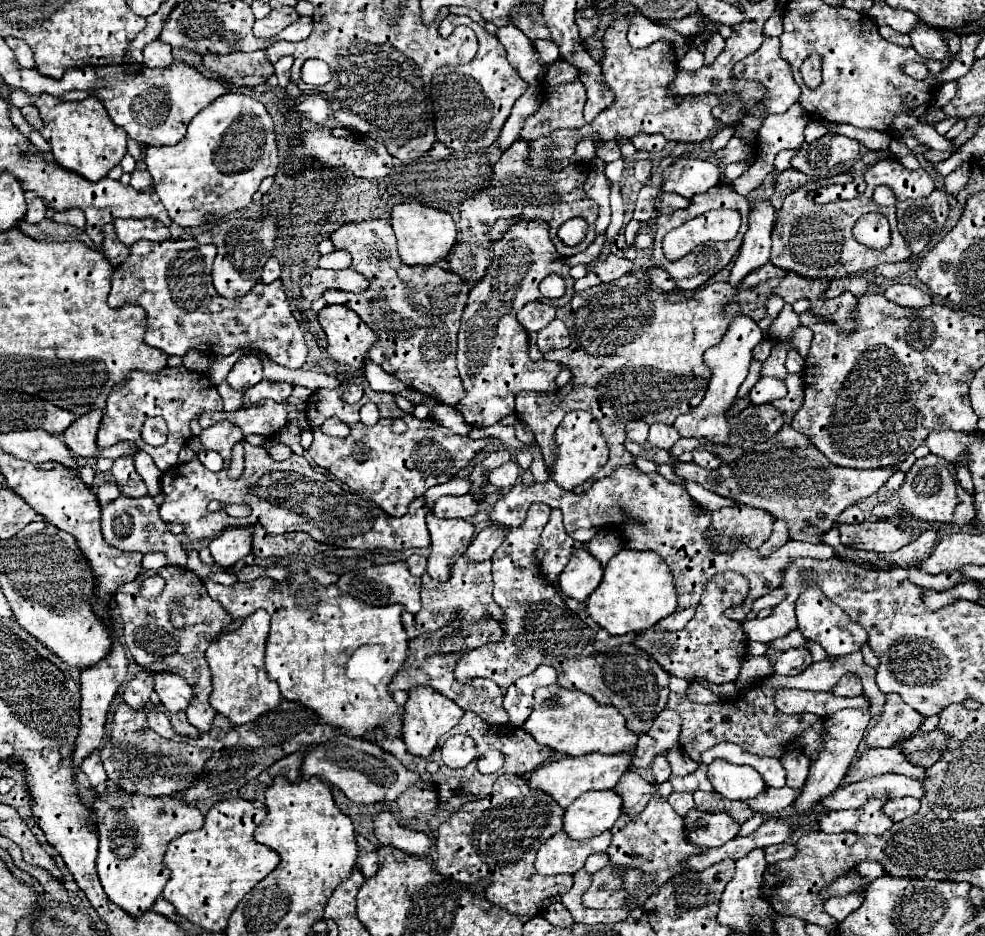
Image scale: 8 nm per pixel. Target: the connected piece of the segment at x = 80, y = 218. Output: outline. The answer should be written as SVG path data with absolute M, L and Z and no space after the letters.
M67 209L67 211L57 211L53 215L53 221L57 223L67 223L67 225L75 225L79 229L85 229L85 215L79 209Z

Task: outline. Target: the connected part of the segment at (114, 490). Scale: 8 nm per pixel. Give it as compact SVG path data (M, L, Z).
M103 481L103 483L97 487L97 497L99 497L99 503L101 503L101 505L111 503L113 499L117 499L117 495L119 495L119 487L115 485L115 481Z

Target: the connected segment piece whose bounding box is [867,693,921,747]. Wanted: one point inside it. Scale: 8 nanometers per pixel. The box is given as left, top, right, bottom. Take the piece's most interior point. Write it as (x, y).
(899, 720)

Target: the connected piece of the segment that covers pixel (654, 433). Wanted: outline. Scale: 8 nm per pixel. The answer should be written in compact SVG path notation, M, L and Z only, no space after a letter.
M653 423L653 425L649 427L649 439L647 439L647 443L669 451L669 447L671 447L679 437L681 437L681 435L675 431L675 427L669 427L669 425L663 425L663 423Z

